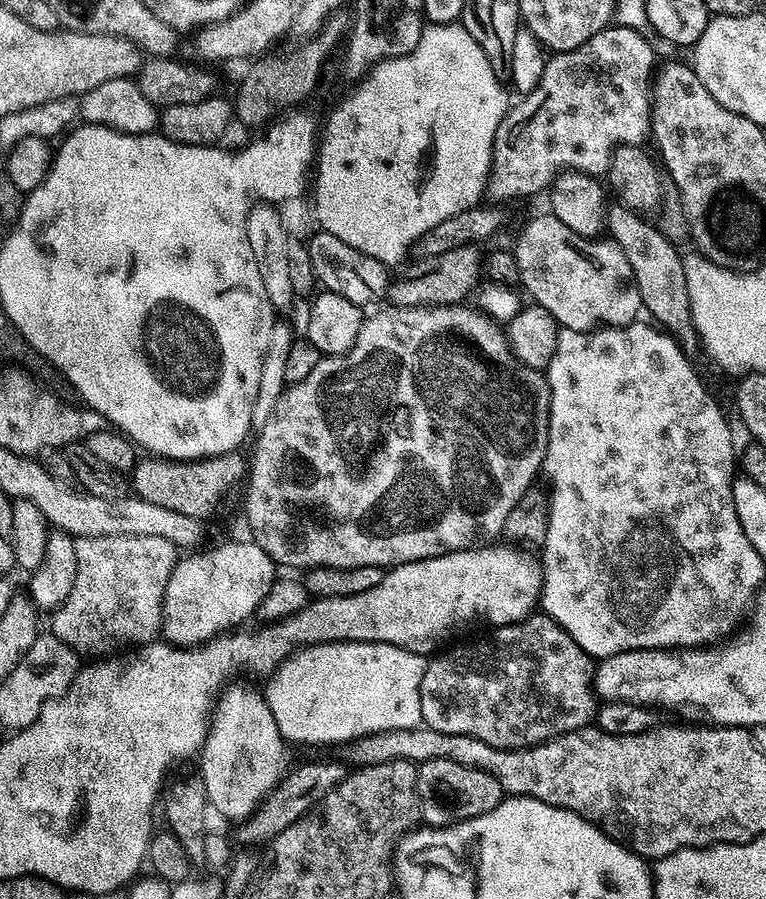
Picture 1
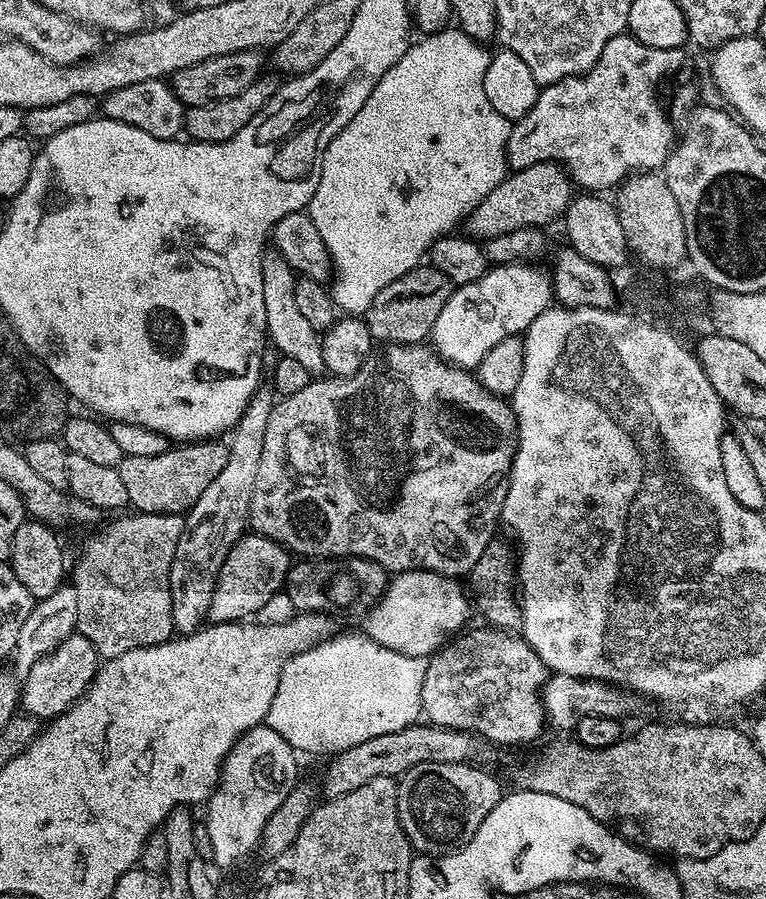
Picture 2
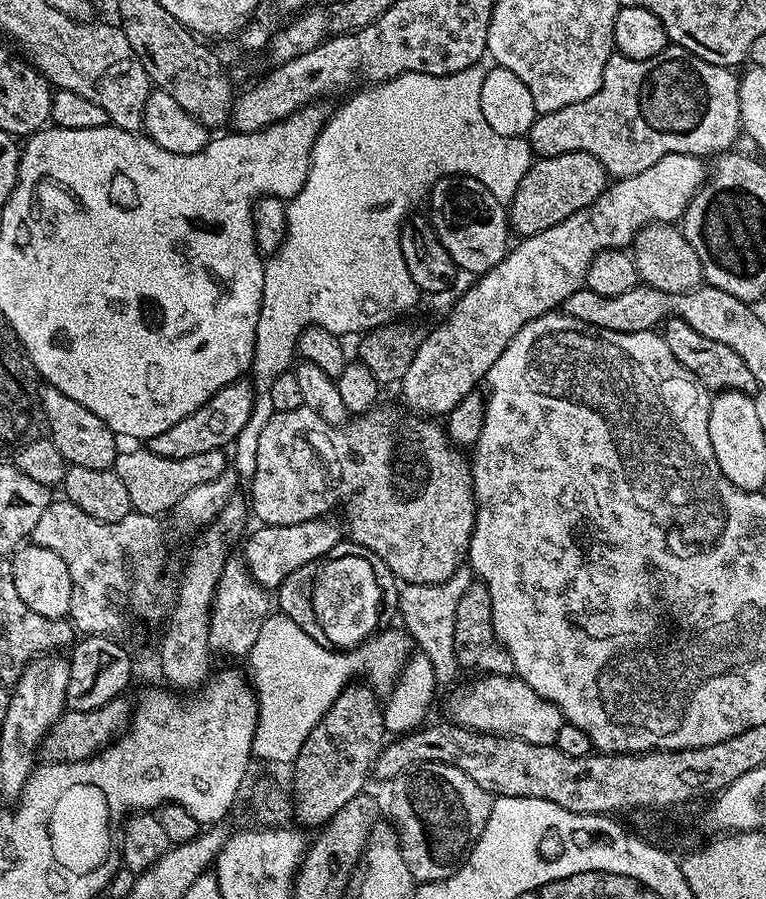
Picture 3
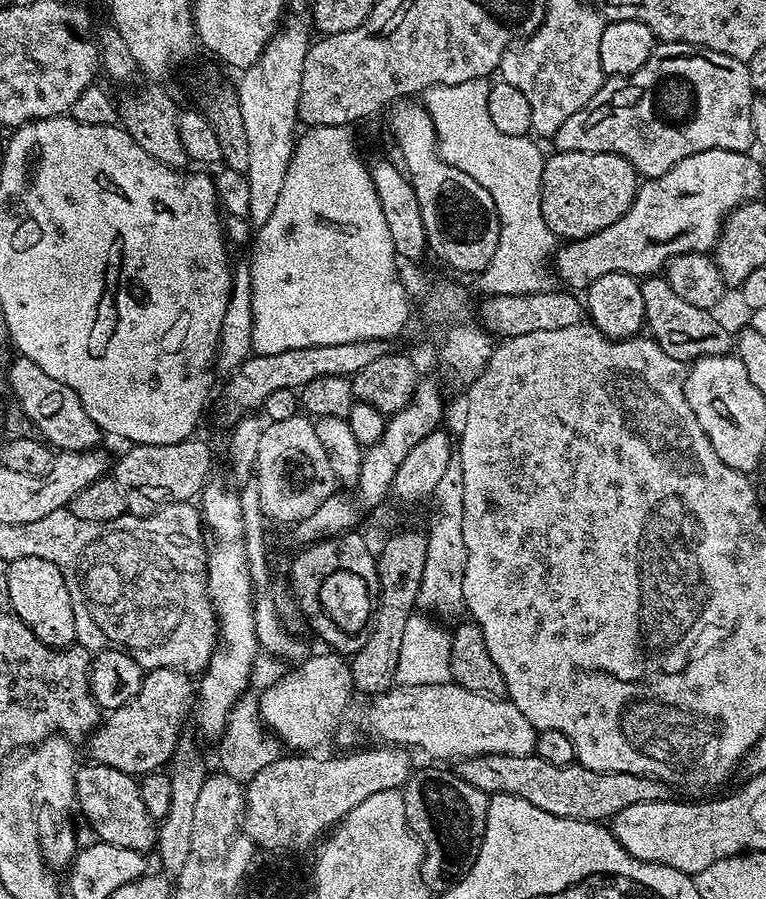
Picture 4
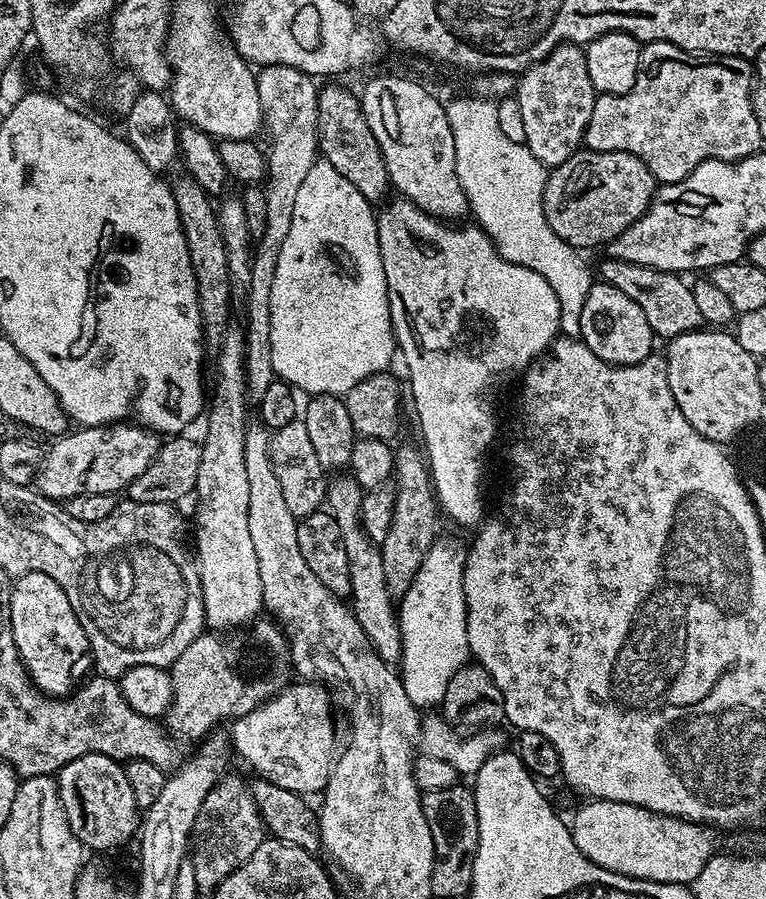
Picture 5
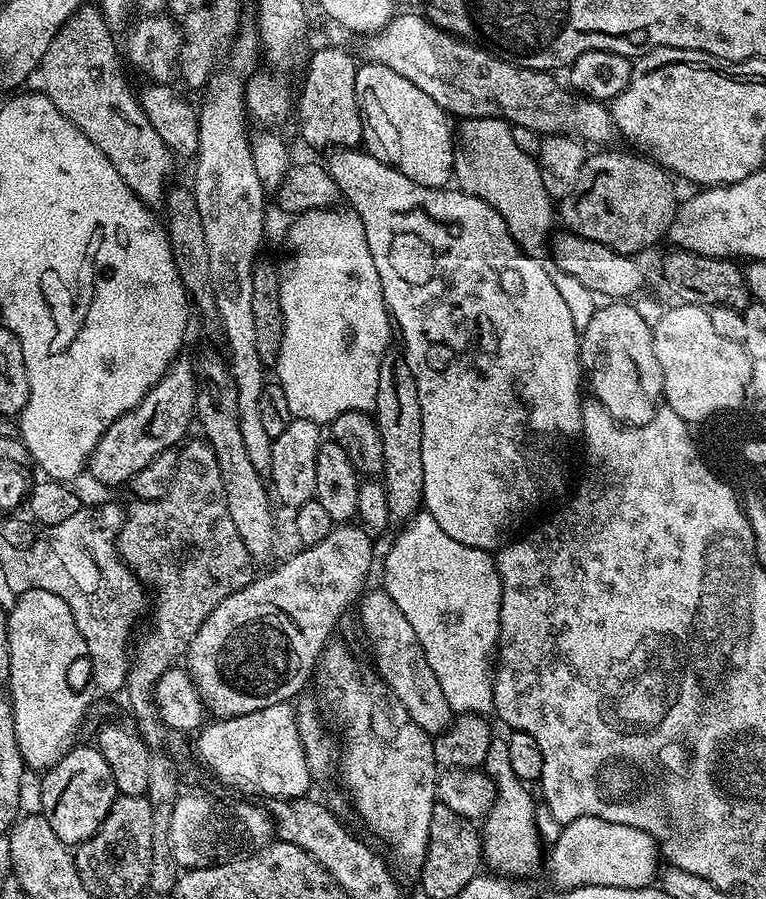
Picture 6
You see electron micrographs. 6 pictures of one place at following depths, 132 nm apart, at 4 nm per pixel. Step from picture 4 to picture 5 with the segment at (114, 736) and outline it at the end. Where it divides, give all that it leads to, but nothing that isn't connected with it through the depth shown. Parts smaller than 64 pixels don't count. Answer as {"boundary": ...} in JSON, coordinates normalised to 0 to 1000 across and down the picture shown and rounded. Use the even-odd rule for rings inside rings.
{"boundary":[[[339,687],[322,695],[317,701],[302,705],[283,705],[268,702],[223,739],[225,780],[217,793],[217,810],[226,820],[236,824],[260,825],[294,801],[302,802],[309,796],[326,794],[338,783],[345,783],[366,769],[375,765],[384,752],[381,727],[376,724],[376,713],[368,710],[368,699],[354,687]]]}

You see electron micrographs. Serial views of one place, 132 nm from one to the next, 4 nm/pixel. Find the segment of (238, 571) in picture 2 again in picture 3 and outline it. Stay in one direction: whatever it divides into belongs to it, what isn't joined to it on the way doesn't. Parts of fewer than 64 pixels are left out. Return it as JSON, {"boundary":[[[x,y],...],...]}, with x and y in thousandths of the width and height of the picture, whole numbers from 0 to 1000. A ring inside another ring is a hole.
{"boundary":[[[433,576],[401,578],[384,585],[352,583],[336,588],[324,602],[317,602],[320,605],[316,623],[324,633],[324,640],[346,656],[364,655],[367,647],[379,638],[384,638],[384,634],[399,630],[399,625],[410,625],[410,621],[420,621],[446,601],[445,584],[443,587]]]}

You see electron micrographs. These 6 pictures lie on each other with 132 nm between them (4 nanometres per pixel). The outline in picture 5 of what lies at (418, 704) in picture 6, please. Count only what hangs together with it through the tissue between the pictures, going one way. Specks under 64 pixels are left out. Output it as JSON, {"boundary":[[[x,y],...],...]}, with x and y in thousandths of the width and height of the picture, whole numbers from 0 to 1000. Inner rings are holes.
{"boundary":[[[439,527],[439,529],[427,535],[426,538],[426,565],[433,571],[433,575],[441,581],[446,603],[452,607],[452,621],[457,630],[457,675],[467,687],[473,701],[478,701],[478,710],[483,710],[486,721],[496,729],[500,734],[510,740],[516,740],[525,727],[525,705],[522,704],[522,691],[520,689],[520,676],[514,671],[512,657],[507,655],[504,647],[504,634],[499,634],[499,616],[496,611],[480,595],[477,594],[475,587],[470,584],[470,564],[477,544],[467,541],[467,536],[457,527]]]}

